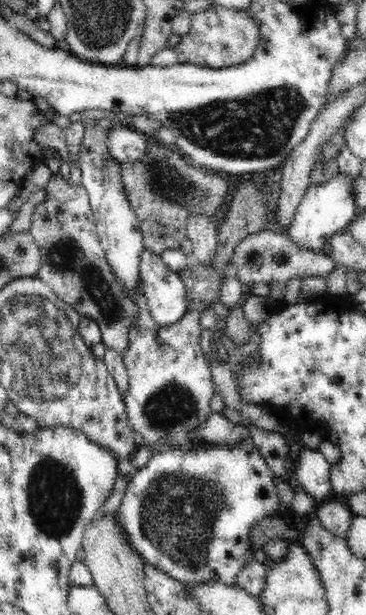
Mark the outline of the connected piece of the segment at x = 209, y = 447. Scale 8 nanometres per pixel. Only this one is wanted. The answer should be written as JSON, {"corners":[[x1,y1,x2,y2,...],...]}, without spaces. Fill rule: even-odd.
{"corners":[[251,436,238,444,203,441,185,449,161,448,152,453,147,465,133,474,127,483,117,520,123,526,123,535,127,534,143,562,169,574,175,581,184,584,215,581,235,586,241,567,253,559,251,529,279,511,281,499,273,480,275,477]]}

